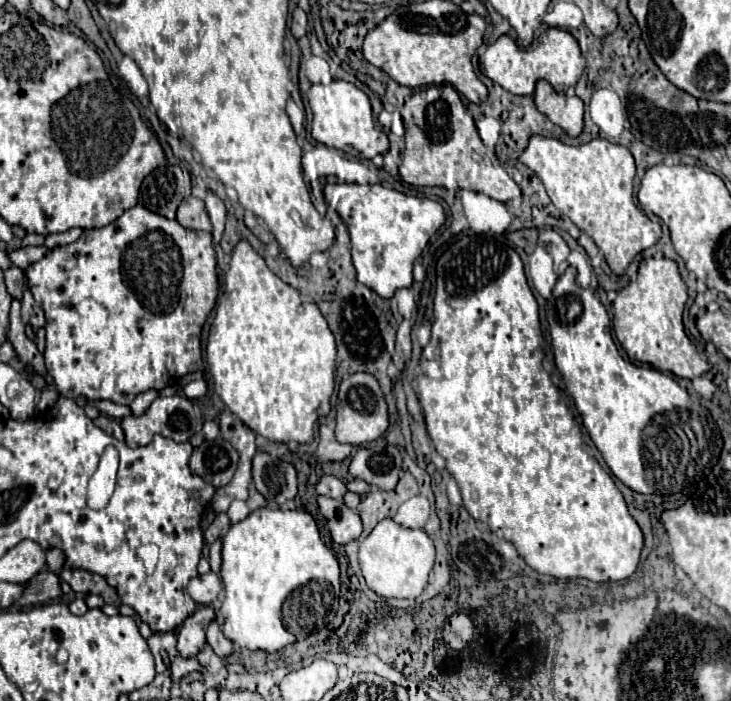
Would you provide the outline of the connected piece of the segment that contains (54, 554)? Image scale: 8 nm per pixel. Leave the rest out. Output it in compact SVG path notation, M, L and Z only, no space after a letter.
M51 548L46 551L46 562L48 570L59 575L65 563L64 553L58 548Z

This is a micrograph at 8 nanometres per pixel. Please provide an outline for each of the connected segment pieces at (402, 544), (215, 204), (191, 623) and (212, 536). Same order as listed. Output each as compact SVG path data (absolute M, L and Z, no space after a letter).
M382 520L370 536L360 544L360 568L362 576L378 596L382 598L418 598L428 582L428 574L434 566L434 542L424 530L402 528L394 520Z
M212 192L206 194L204 202L206 202L206 210L208 210L208 214L210 214L212 226L214 226L214 232L212 232L214 244L220 244L222 232L224 232L224 220L226 220L226 208L224 208L224 202L222 202L216 194L212 194Z
M200 606L192 616L184 620L178 630L178 652L184 658L194 658L206 644L206 628L214 620L210 606Z
M222 512L222 514L218 514L218 518L204 530L204 540L206 540L206 544L214 544L224 532L226 532L226 528L230 526L230 520L228 520L228 516Z

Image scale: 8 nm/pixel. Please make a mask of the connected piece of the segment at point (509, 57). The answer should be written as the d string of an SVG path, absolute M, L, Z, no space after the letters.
M548 28L546 32L540 34L540 38L536 38L532 46L524 50L518 48L518 44L510 36L500 36L480 56L480 72L516 96L534 94L534 86L538 80L548 80L558 94L564 94L570 86L576 86L584 66L586 60L580 54L576 38L568 30L560 28Z

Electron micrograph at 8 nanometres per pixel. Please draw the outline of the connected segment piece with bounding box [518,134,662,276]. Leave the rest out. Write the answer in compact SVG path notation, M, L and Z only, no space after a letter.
M536 134L530 138L528 148L518 160L540 178L552 204L596 242L604 252L608 266L618 276L626 272L638 252L660 240L660 223L648 220L648 216L634 204L636 168L626 146L602 138L582 146L568 146L556 138Z

